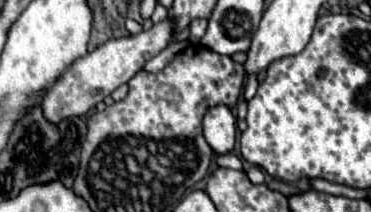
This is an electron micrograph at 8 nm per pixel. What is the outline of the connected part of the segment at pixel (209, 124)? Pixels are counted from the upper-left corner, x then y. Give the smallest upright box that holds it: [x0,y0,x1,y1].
[204,104,236,154]

